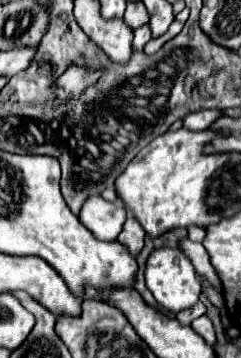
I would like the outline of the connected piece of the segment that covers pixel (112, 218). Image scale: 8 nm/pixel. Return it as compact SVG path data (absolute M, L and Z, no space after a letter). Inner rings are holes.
M92 195L92 199L84 201L84 207L80 209L78 217L80 223L90 229L98 239L114 241L122 231L126 215L128 213L124 213L122 203L110 203L98 195Z

